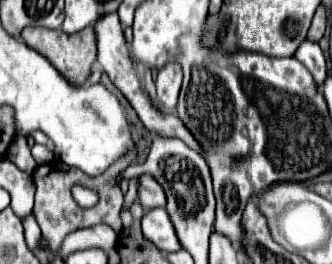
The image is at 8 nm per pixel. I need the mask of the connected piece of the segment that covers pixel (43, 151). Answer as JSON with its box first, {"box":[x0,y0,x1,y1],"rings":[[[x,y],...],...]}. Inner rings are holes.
{"box":[31,143,55,165],"rings":[[[35,143],[35,145],[31,147],[31,153],[33,153],[33,157],[35,157],[35,161],[37,161],[39,165],[51,163],[51,161],[55,159],[51,147],[47,147],[47,145],[37,145],[37,143]]]}

